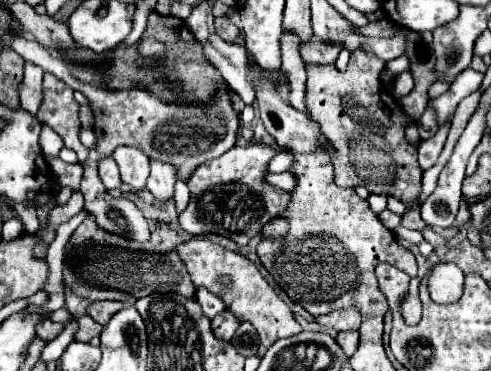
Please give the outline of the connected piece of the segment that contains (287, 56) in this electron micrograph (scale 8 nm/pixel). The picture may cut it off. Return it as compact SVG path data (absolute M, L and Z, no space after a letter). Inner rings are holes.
M286 33L280 39L280 43L282 43L282 69L284 69L284 73L290 79L290 105L308 115L306 107L302 107L302 103L304 103L306 69L304 69L302 57L298 53L298 41L294 41L292 37L294 35Z

